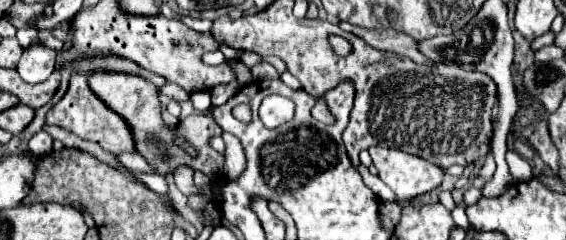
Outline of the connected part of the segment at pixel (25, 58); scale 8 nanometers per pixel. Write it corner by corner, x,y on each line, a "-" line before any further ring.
32,44
24,50
16,70
24,82
40,84
54,72
54,64
56,64
54,50
50,50
44,44

